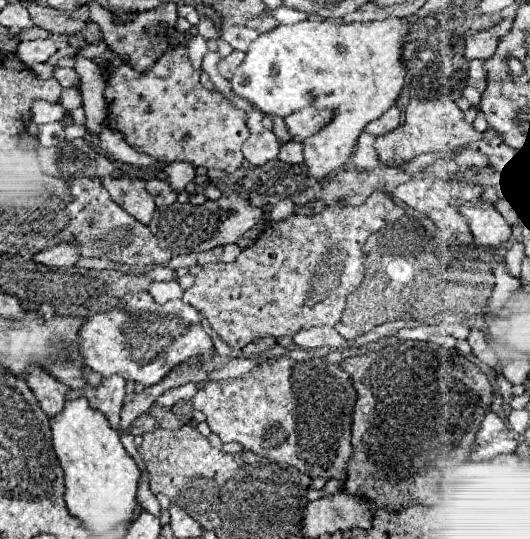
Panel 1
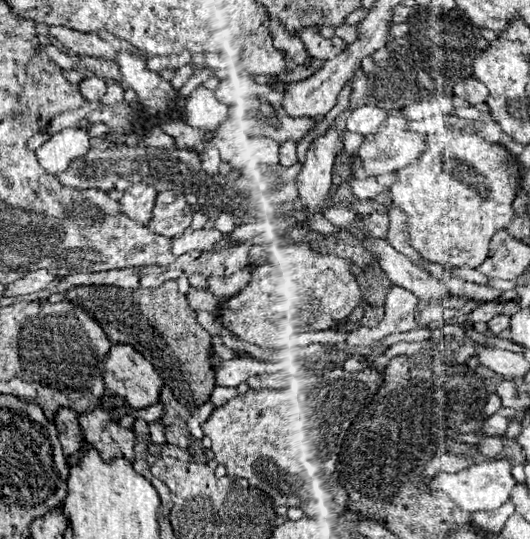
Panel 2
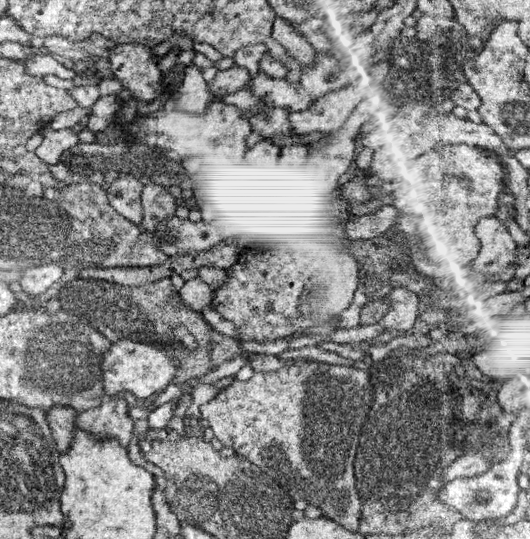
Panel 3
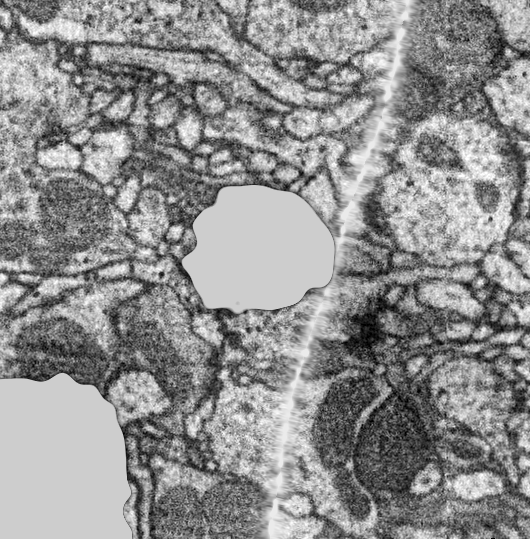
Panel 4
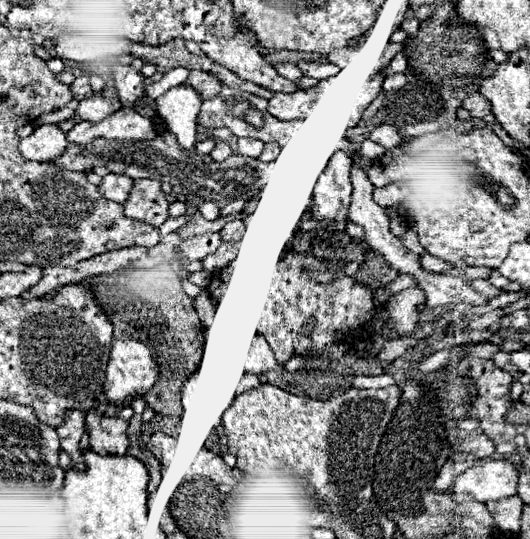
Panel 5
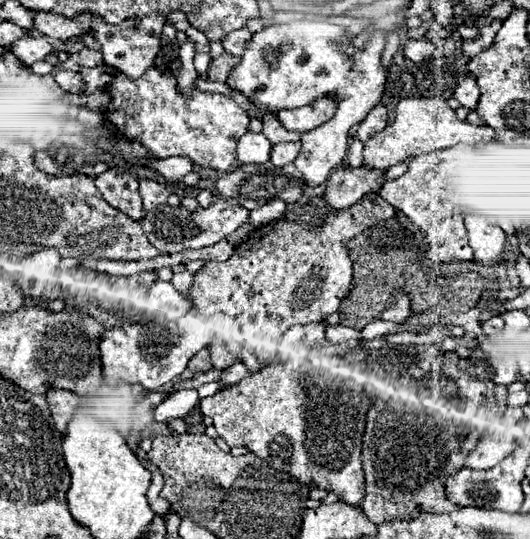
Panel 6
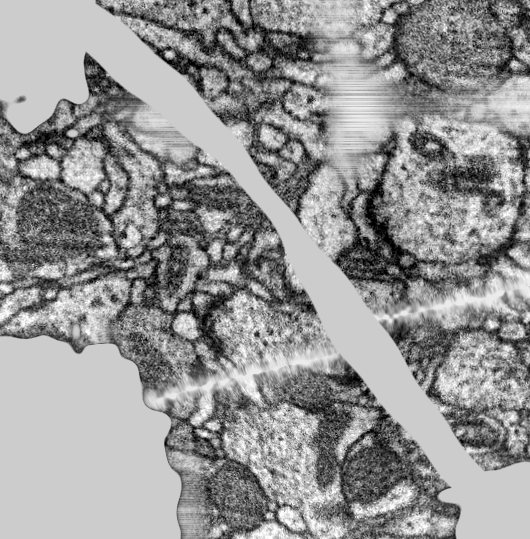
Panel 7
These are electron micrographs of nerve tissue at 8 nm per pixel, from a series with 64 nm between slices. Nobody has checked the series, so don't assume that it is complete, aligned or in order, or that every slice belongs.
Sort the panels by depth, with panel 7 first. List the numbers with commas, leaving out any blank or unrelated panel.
7, 4, 5, 2, 3, 6, 1

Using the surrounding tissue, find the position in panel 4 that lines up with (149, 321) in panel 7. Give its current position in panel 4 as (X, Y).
(164, 320)

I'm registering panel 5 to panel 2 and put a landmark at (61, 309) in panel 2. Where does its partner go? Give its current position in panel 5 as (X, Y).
(60, 303)

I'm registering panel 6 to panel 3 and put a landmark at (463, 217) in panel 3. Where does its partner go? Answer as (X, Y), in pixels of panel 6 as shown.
(458, 220)

